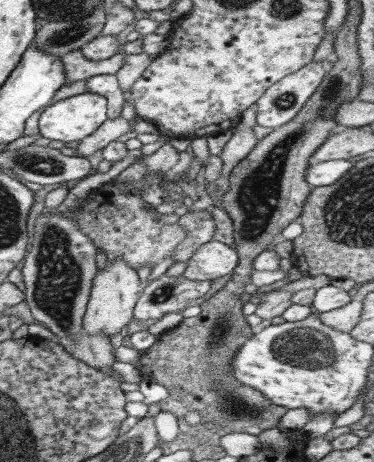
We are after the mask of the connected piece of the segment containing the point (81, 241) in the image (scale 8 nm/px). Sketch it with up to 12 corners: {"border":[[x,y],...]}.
{"border":[[35,217],[20,269],[30,315],[70,356],[112,373],[82,316],[97,253],[74,219]]}

